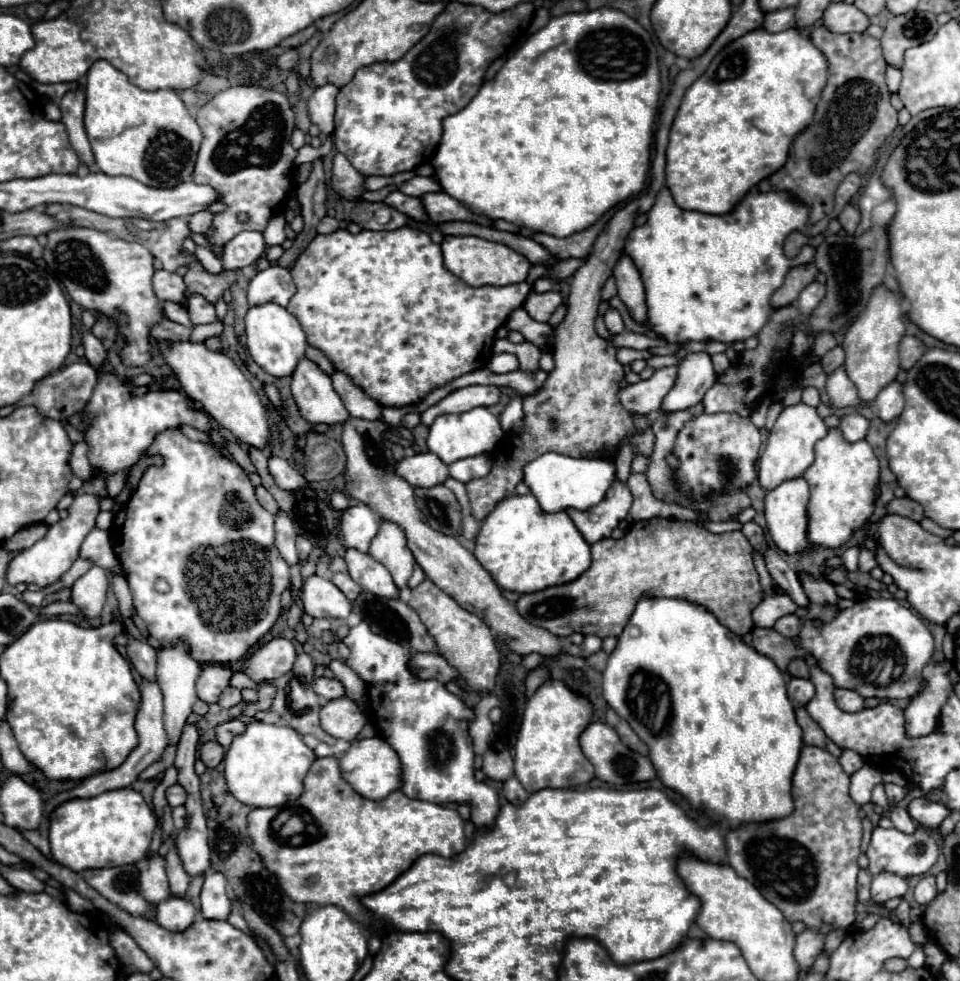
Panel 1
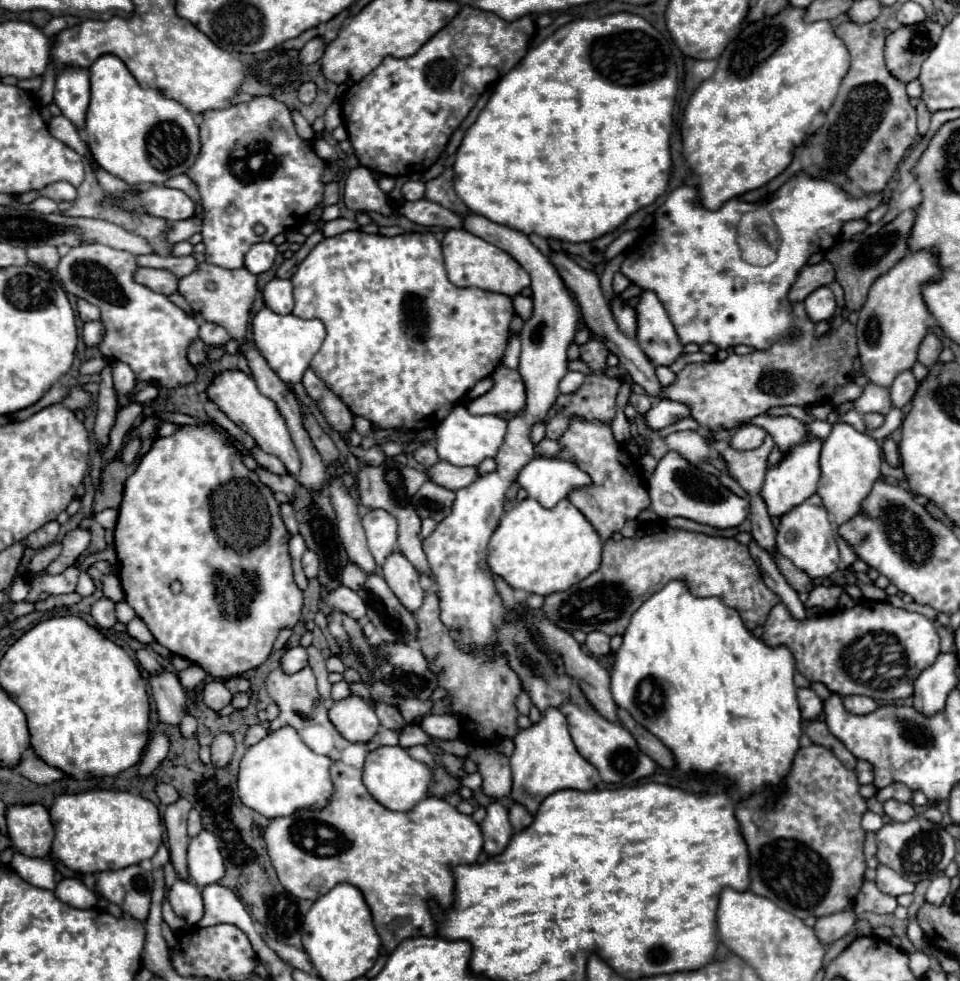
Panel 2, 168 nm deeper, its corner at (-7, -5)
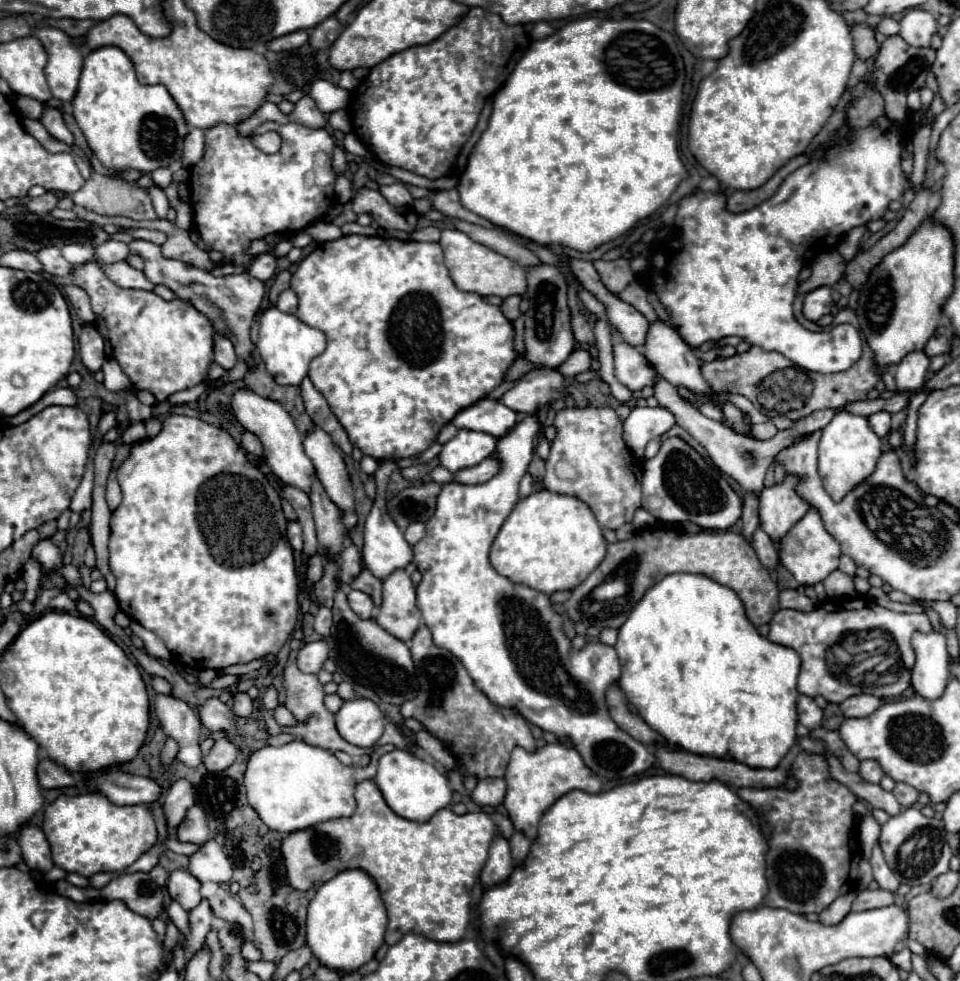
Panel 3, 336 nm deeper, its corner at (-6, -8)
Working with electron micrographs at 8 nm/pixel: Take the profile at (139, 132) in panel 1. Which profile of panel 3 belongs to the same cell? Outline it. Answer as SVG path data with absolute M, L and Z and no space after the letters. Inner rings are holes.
M114 45L98 47L84 57L78 89L72 97L72 115L78 127L82 129L90 149L108 169L114 169L114 171L140 169L150 173L158 167L170 167L182 157L182 145L188 133L188 125L182 117L182 111L178 109L178 105L174 103L174 99L170 97L164 85L138 83L134 65L120 47L114 47Z

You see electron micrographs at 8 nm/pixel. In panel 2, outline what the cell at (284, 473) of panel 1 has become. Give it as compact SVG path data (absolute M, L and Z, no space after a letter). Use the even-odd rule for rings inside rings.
M255 448L255 450L253 450L253 458L257 460L257 464L259 464L259 466L267 468L267 470L269 470L269 472L273 472L273 474L279 474L279 476L287 474L287 468L283 466L283 462L281 462L277 456L271 456L271 454L263 452L261 448Z

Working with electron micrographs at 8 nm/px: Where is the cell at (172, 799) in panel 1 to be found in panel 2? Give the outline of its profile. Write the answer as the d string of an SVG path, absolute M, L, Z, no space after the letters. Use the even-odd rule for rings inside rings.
M159 784L155 792L159 794L159 798L161 798L161 802L163 802L165 806L175 804L175 802L179 800L179 792L177 792L177 790L175 790L171 784Z

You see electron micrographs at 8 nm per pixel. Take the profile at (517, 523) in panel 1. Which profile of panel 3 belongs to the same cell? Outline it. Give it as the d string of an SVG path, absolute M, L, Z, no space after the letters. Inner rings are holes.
M542 489L520 499L512 509L494 539L490 563L510 581L552 595L580 585L600 565L604 555L606 539L592 509L574 495Z

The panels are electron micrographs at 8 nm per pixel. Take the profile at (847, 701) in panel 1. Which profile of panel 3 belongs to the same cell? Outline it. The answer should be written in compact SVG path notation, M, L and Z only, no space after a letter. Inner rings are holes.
M854 695L854 697L848 697L840 705L840 709L842 709L844 717L868 717L880 705L882 705L882 701L876 699L874 695Z

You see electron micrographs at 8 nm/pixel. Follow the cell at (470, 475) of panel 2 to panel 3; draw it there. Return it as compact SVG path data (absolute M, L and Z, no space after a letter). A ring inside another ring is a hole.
M488 457L474 467L468 467L468 469L454 473L454 477L458 483L468 483L468 485L486 483L488 479L492 479L496 475L496 471L500 471L500 461L496 457Z

